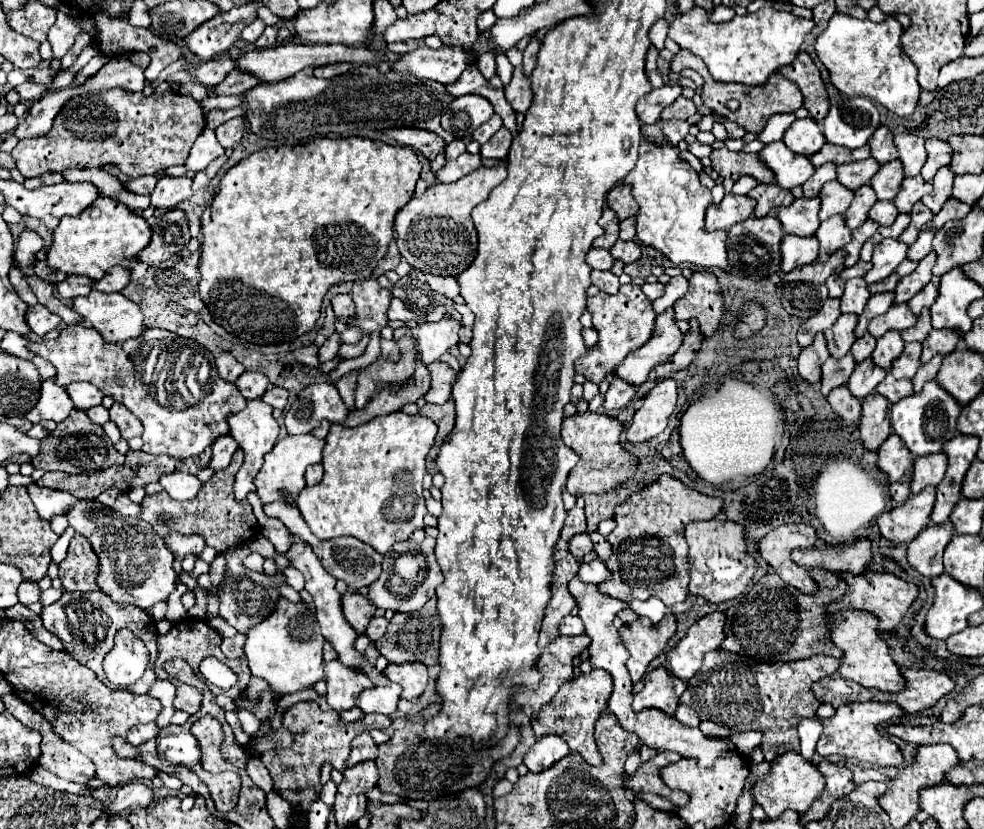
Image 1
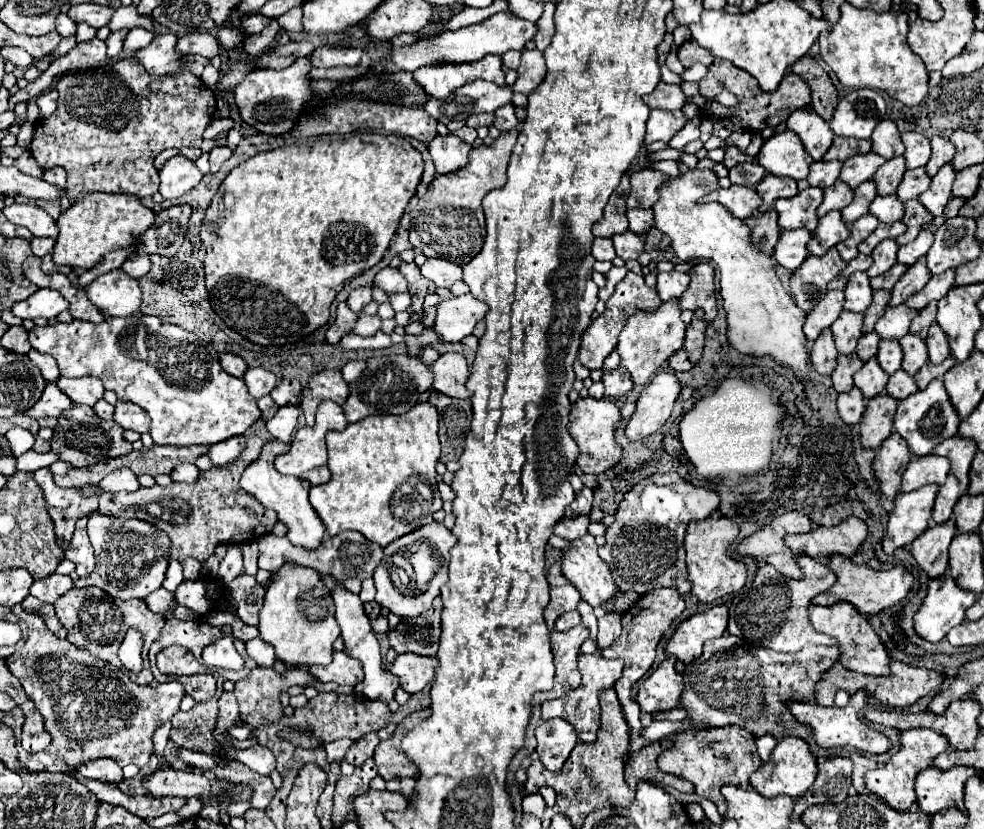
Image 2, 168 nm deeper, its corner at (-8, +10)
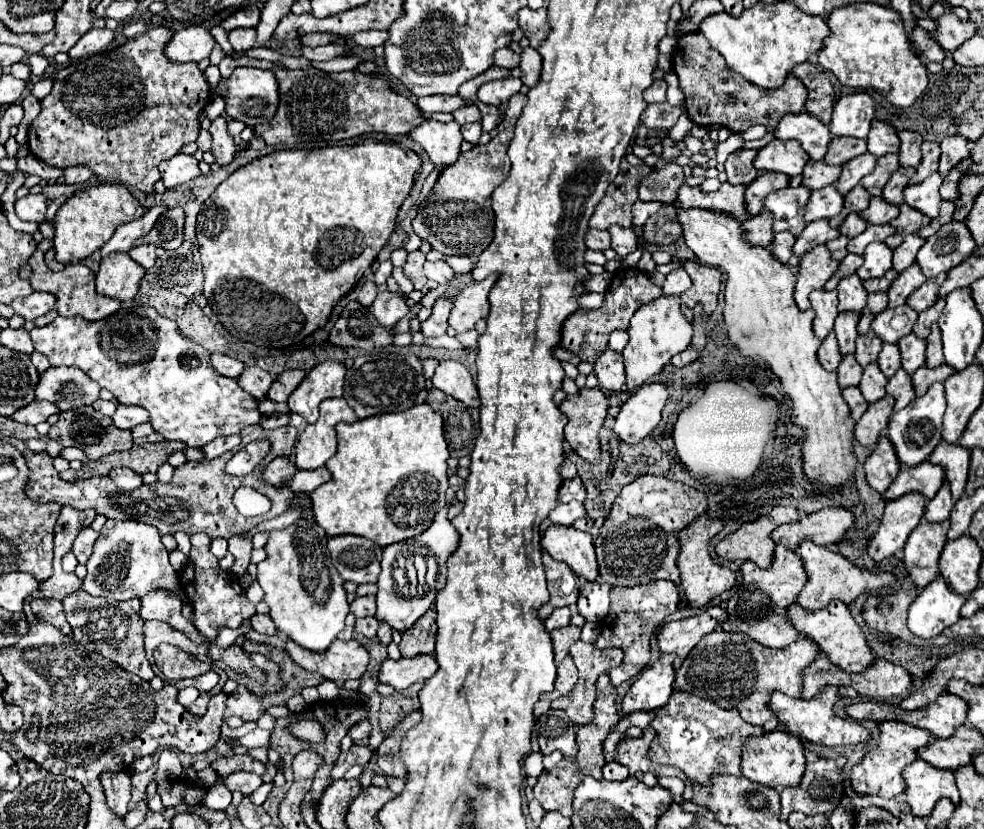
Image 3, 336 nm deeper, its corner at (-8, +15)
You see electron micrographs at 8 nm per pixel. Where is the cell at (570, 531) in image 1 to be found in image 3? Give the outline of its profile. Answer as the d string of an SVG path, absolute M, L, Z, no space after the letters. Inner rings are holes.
M580 477L562 481L562 485L560 485L560 489L558 489L558 501L560 501L560 503L570 503L572 499L584 501L584 497L586 497L586 489L584 489Z

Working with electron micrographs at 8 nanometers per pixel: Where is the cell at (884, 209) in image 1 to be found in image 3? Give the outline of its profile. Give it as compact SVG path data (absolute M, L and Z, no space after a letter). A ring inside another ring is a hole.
M872 197L868 209L864 209L860 213L860 217L866 219L870 225L886 225L894 217L898 217L898 207L886 205L886 201L882 201L882 197Z

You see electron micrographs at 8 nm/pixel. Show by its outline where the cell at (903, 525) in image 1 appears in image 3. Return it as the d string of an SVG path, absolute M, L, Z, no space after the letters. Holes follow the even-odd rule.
M908 493L886 503L880 527L868 545L868 555L872 557L872 561L880 563L882 559L896 555L904 547L912 529L920 523L924 507L926 499L918 493Z

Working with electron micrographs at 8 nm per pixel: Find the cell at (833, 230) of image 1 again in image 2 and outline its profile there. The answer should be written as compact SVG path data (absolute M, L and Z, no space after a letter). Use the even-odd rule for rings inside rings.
M838 210L826 214L824 218L820 218L818 228L814 230L814 240L810 242L808 250L814 256L822 256L826 254L832 246L836 246L838 242L846 240L846 236L850 234L850 226L842 220L842 214Z

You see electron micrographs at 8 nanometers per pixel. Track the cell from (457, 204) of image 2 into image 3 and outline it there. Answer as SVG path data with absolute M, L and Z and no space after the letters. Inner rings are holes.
M516 93L508 101L508 111L504 121L498 125L498 135L486 145L476 145L468 153L460 153L458 161L446 167L436 181L434 189L428 193L426 201L420 205L418 215L412 223L414 233L440 251L444 257L450 255L468 255L478 257L494 239L494 211L490 197L494 189L506 179L510 169L510 159L506 155L508 143L514 135L514 123L518 121L528 97Z

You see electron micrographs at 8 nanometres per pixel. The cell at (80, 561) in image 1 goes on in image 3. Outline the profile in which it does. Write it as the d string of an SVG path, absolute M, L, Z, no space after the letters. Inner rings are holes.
M90 527L82 529L82 533L78 533L78 537L76 537L76 541L74 541L74 547L72 547L72 553L76 555L76 559L78 559L82 565L90 559L92 547L94 547L94 541L96 541L96 539L98 539L98 533L96 533L94 529L90 529Z

